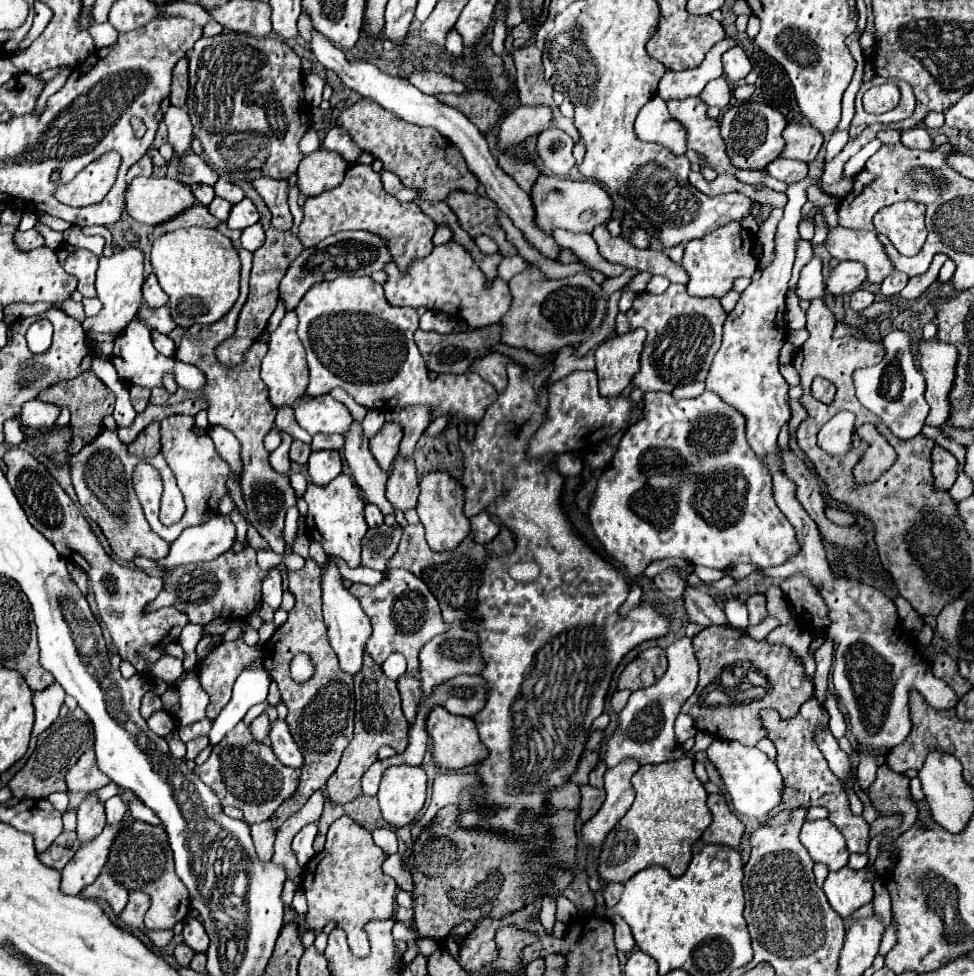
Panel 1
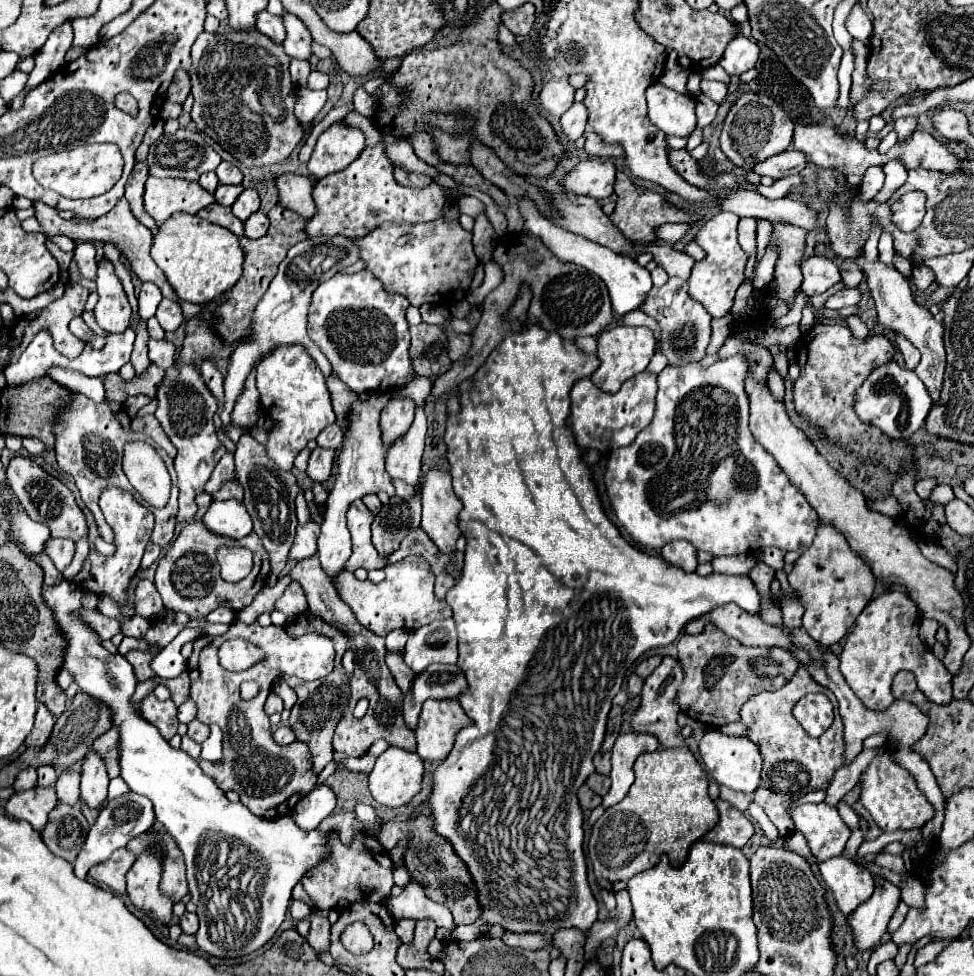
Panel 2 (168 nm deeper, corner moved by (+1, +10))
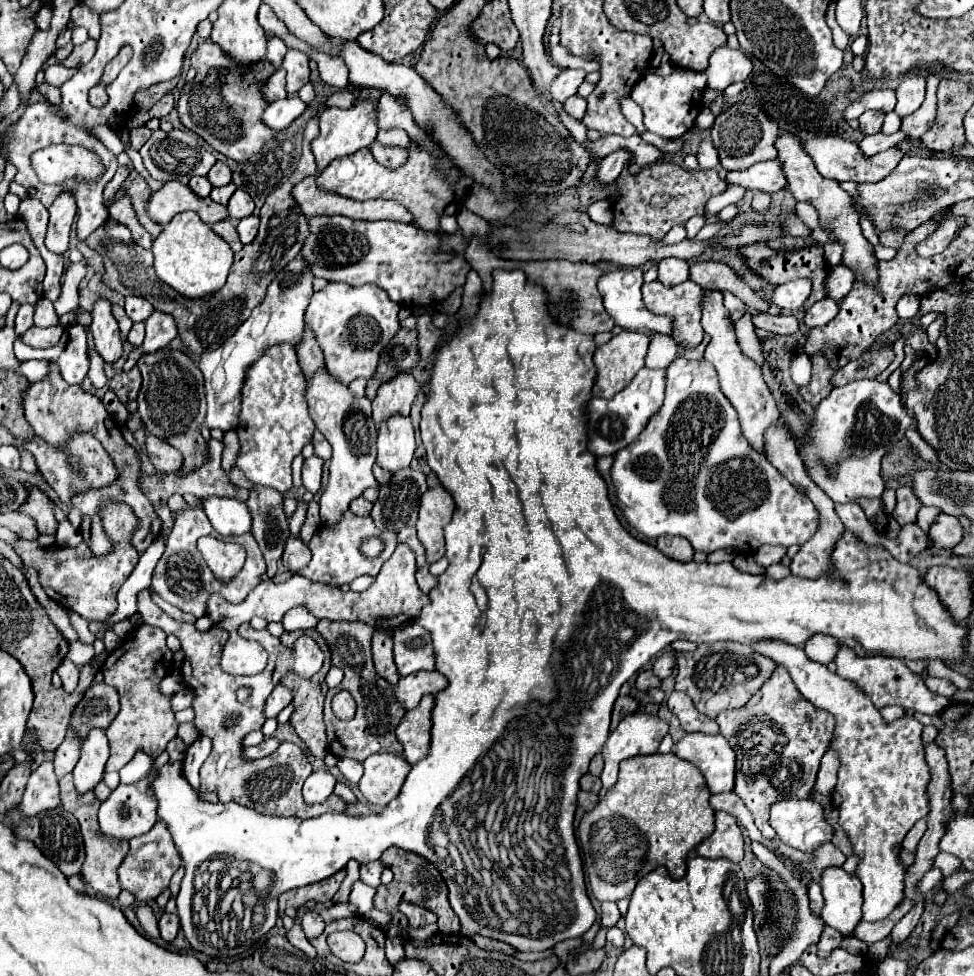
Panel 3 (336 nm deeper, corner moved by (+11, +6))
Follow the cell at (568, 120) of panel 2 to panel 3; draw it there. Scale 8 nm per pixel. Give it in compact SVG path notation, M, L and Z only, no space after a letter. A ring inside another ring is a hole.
M571 96L565 100L565 110L573 116L573 118L583 118L585 116L585 108L587 108L587 100L581 96Z

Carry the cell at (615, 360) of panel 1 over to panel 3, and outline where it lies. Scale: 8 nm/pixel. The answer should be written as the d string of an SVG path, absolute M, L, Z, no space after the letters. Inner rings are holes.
M623 330L621 334L613 336L607 344L599 346L597 352L593 354L593 362L597 368L597 380L593 386L593 396L597 398L613 398L617 392L621 392L631 380L633 376L645 366L645 354L649 348L649 336L643 332L627 332Z

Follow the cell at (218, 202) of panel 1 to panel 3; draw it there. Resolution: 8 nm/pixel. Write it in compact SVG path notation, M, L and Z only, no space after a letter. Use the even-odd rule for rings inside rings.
M231 182L231 184L223 186L223 188L213 188L213 192L211 192L209 198L211 198L213 202L217 202L217 204L227 204L229 196L231 196L235 190L237 190L237 186Z

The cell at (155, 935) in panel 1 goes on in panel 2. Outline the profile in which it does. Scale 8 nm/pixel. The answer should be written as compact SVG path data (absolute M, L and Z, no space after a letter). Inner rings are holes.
M145 850L127 872L127 896L135 908L145 912L151 922L169 924L173 902L159 892L161 860L153 850Z

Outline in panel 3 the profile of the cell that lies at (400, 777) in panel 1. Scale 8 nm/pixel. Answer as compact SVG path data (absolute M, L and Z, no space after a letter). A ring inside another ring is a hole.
M373 754L363 762L365 774L359 780L361 794L377 806L387 806L397 794L411 770L411 764L397 754Z

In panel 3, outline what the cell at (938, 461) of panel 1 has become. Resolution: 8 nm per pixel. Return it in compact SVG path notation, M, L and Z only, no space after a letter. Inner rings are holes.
M899 486L897 488L897 506L891 514L899 522L899 526L915 522L919 508L921 508L921 502L913 494L913 490L909 486Z

